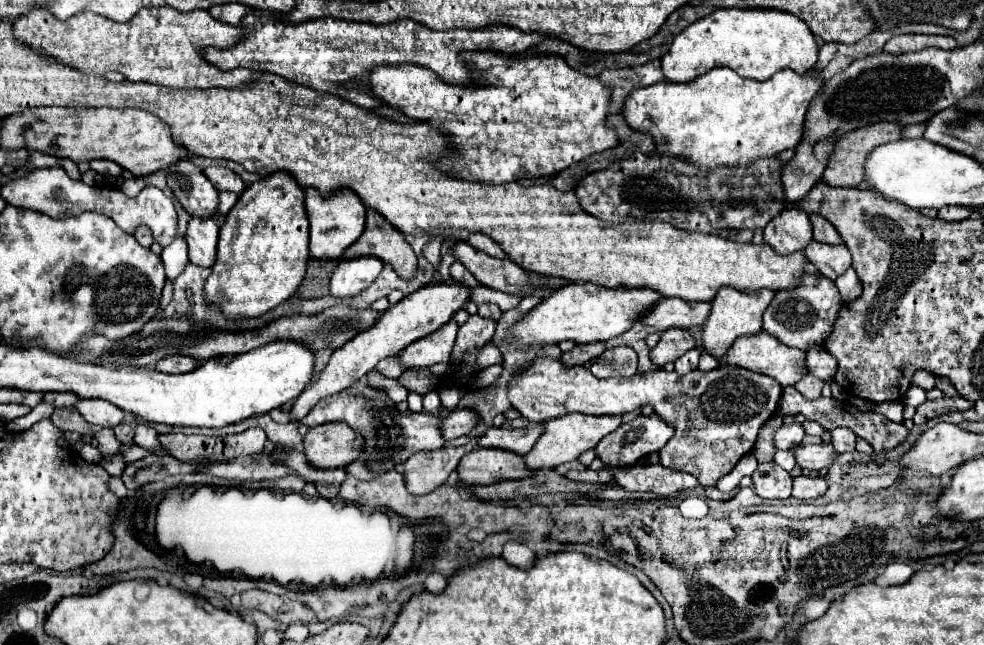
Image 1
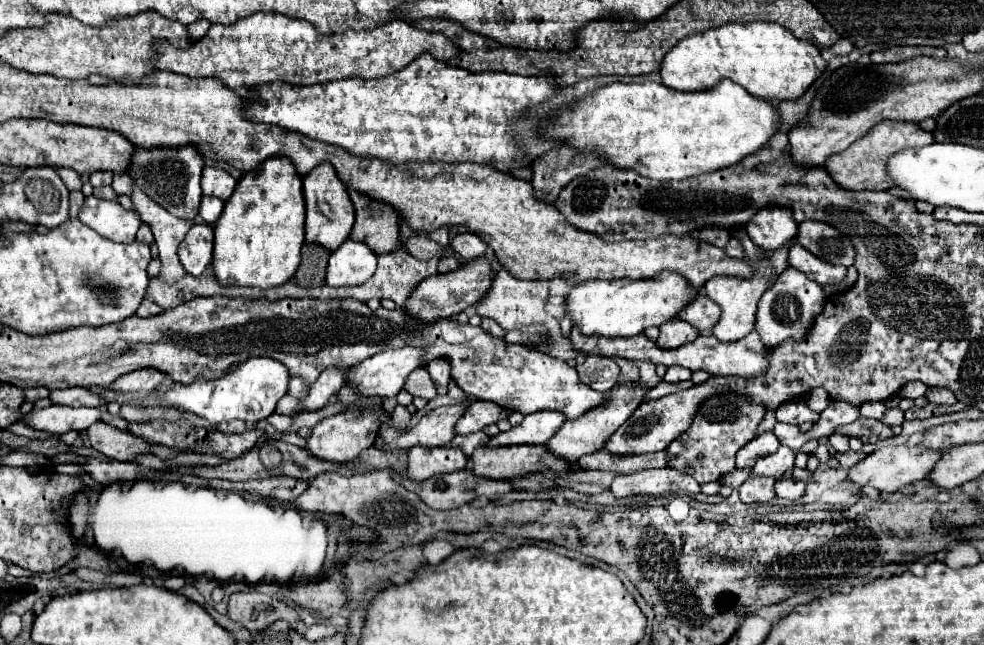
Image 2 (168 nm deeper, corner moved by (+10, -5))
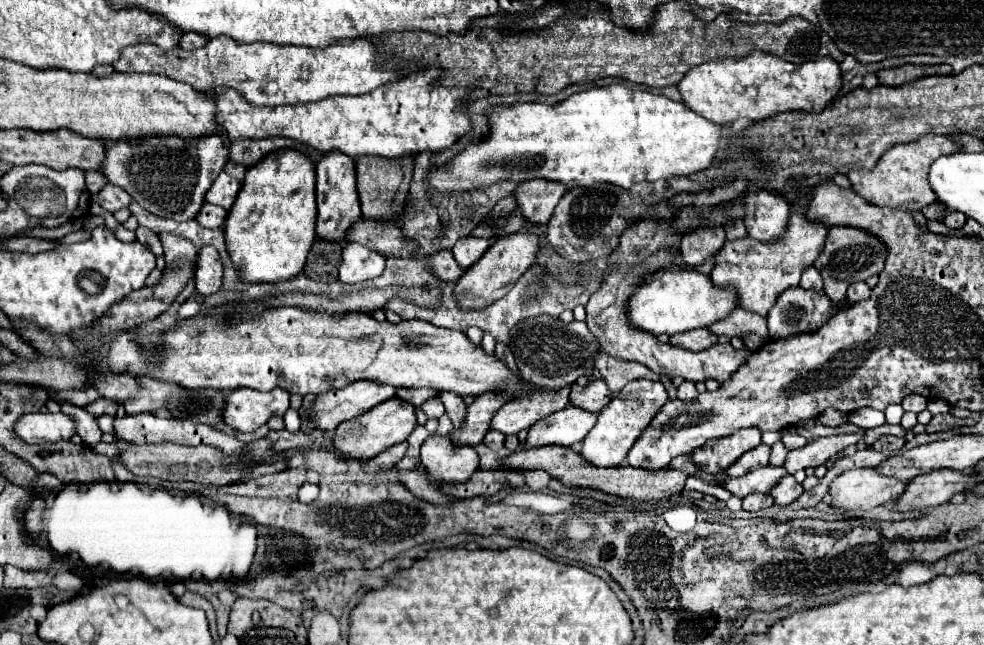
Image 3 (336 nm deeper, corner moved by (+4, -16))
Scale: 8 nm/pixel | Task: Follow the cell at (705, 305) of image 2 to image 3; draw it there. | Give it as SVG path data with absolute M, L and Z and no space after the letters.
M735 308L729 316L711 324L709 330L715 336L727 336L727 338L739 336L739 338L743 338L743 342L749 350L757 350L769 340L767 320L757 316L757 314L745 312L741 308Z

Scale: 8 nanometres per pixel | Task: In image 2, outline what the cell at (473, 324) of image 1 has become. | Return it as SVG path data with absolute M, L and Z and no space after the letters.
M437 359L437 361L431 361L427 365L427 371L435 383L435 389L439 395L447 395L447 385L449 385L449 379L451 379L451 367L445 359Z

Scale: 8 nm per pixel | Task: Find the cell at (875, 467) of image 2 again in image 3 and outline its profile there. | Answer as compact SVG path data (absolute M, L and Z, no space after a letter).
M859 468L843 472L829 490L829 502L841 510L871 510L897 500L907 482L883 476L879 468Z

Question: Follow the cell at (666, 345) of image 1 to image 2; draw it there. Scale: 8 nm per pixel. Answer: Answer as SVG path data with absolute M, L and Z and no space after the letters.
M673 319L669 323L663 323L659 329L661 329L661 335L659 335L657 343L663 345L663 349L673 349L679 345L691 343L699 337L699 331L681 319Z

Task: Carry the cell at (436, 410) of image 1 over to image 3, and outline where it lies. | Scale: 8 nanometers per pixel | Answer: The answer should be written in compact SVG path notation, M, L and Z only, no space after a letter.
M431 398L421 410L423 410L429 418L441 418L441 416L445 414L445 408L443 408L443 404L441 404L439 398Z

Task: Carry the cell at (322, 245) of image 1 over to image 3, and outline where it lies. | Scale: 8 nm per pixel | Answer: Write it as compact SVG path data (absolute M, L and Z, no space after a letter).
M341 152L323 154L317 162L317 236L321 240L345 242L345 234L361 218L355 190L355 162Z

